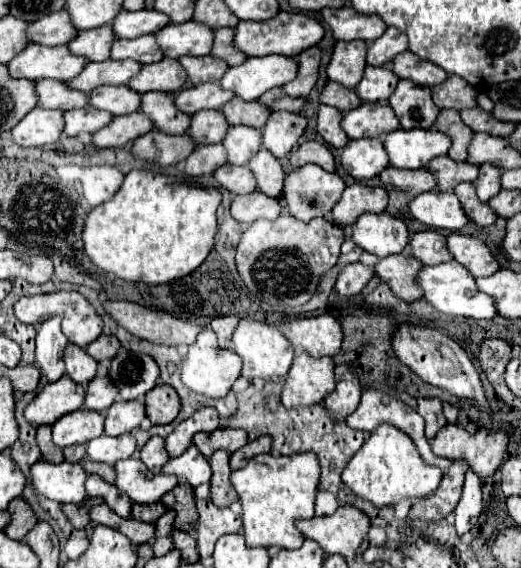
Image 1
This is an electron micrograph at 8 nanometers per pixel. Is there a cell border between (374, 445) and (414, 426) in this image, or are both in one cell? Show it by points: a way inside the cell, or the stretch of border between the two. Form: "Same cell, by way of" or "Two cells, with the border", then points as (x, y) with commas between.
Two cells, with the border (367, 434), (373, 433), (380, 425), (384, 424), (393, 425), (398, 429), (404, 430), (413, 439), (421, 458), (427, 464), (439, 467), (444, 473)

